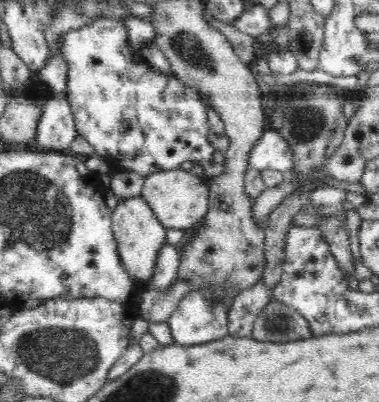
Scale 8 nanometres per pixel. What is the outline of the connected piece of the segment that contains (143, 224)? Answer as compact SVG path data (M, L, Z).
M141 196L120 198L116 208L111 211L112 230L117 244L117 251L124 265L124 270L132 279L133 284L143 282L148 284L154 276L158 252L166 241L166 231L154 212Z

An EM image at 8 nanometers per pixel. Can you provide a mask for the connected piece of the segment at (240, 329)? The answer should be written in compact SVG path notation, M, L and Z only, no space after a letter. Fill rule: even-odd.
M262 281L236 294L228 306L228 334L236 338L250 337L258 314L272 300L272 288Z

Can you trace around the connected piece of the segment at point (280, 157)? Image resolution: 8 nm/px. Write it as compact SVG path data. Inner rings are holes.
M266 130L262 138L254 144L248 156L248 165L258 169L274 169L278 172L292 172L294 169L294 151L288 141L274 130Z

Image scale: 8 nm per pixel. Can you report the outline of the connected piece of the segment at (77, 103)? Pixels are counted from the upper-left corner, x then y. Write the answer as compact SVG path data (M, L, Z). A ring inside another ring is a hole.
M99 18L92 25L84 26L79 30L70 30L60 38L57 51L63 54L68 66L67 90L64 93L75 119L75 128L78 135L82 135L95 148L98 156L106 159L114 169L131 170L140 176L150 176L160 170L176 170L184 162L212 162L215 148L210 144L208 135L211 133L208 125L206 105L198 90L189 87L174 75L157 72L148 67L140 55L132 48L129 42L127 28L123 25L122 18Z

